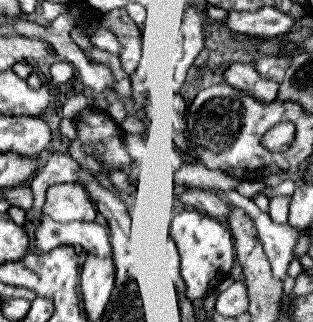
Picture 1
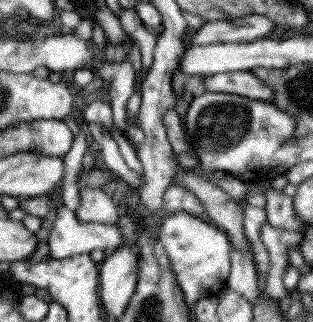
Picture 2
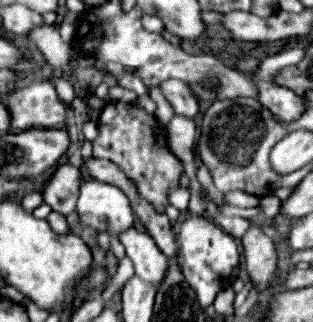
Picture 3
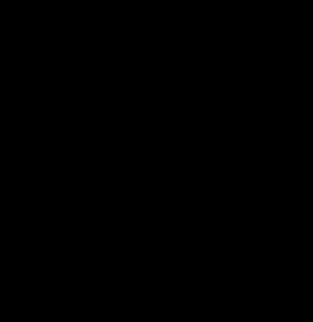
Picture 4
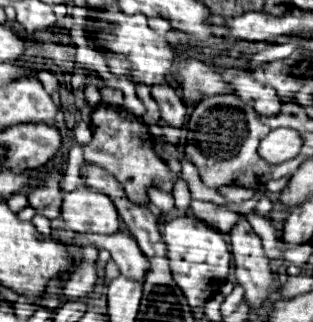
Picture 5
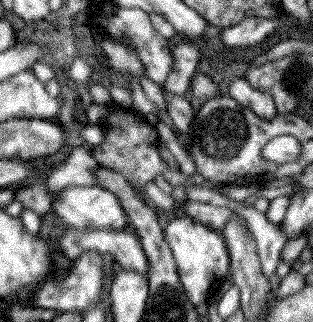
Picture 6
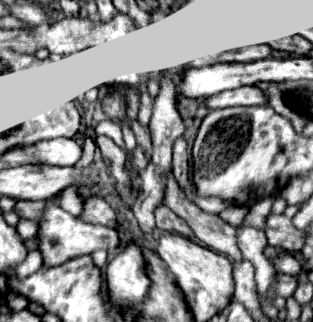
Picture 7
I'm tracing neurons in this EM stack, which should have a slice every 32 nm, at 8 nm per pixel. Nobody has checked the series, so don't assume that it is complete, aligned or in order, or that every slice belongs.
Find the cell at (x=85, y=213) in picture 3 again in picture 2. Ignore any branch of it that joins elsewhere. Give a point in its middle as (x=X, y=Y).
(x=96, y=208)

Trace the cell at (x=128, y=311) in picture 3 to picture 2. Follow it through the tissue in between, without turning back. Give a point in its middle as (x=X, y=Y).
(x=117, y=278)

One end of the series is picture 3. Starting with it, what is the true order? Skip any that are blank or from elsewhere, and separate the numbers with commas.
3, 5, 6, 1, 2, 7

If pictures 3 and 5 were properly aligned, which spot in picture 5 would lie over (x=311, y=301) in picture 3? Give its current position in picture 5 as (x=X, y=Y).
(x=302, y=310)

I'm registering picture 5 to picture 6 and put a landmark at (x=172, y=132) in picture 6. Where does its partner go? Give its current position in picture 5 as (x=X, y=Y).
(x=166, y=133)

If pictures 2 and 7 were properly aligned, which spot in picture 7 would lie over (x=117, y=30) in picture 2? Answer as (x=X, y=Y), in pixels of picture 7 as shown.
(x=112, y=11)

